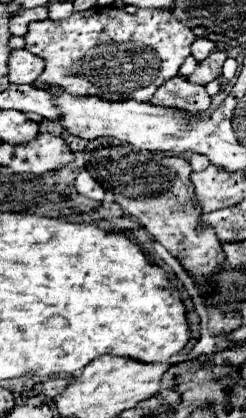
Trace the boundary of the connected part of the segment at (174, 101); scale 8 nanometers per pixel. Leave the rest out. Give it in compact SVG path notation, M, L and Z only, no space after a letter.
M174 76L168 84L162 84L156 90L150 104L180 108L186 112L206 112L210 108L210 96L204 86L192 84L184 76Z

